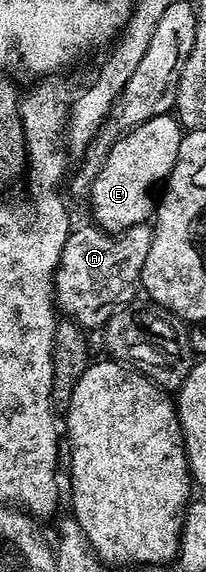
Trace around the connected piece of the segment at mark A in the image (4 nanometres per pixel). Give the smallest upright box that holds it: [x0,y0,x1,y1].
[54,223,152,329]

